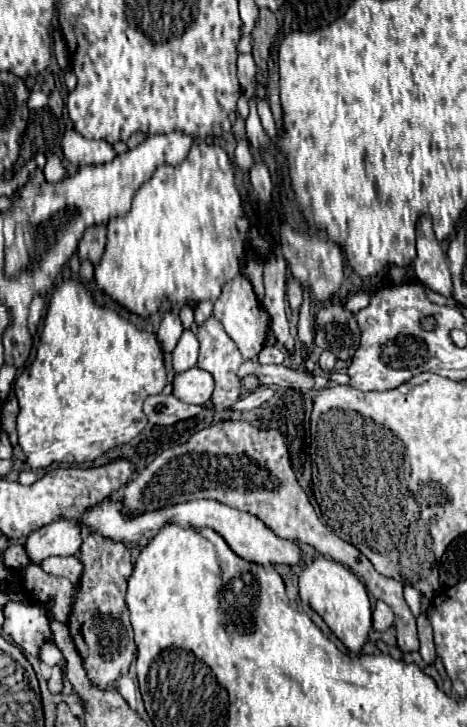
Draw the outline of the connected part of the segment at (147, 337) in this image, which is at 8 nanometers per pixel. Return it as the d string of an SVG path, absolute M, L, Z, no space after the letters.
M82 284L56 288L38 338L36 358L14 380L14 392L20 404L16 418L18 442L26 454L26 464L32 470L48 468L54 462L82 464L96 460L112 446L130 442L148 424L142 412L144 400L150 394L162 392L166 382L164 356L156 334L142 332L114 310L96 306Z

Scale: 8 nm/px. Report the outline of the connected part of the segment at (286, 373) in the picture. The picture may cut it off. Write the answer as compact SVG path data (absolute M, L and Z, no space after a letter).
M246 360L242 368L238 370L238 376L244 378L246 374L256 374L262 384L266 386L282 386L282 388L298 388L298 390L312 390L314 388L314 376L306 370L294 370L284 364L278 366L264 366L256 360Z

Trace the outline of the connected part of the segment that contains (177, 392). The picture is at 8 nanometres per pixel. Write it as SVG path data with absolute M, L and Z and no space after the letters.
M198 366L180 372L174 376L172 382L172 394L186 402L186 404L198 404L204 406L210 402L210 396L214 392L214 378L206 370L200 370Z

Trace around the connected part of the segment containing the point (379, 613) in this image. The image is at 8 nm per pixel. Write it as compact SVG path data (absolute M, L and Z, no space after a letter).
M378 600L374 606L374 612L372 612L372 628L378 632L384 632L390 626L392 626L392 610L388 604Z

